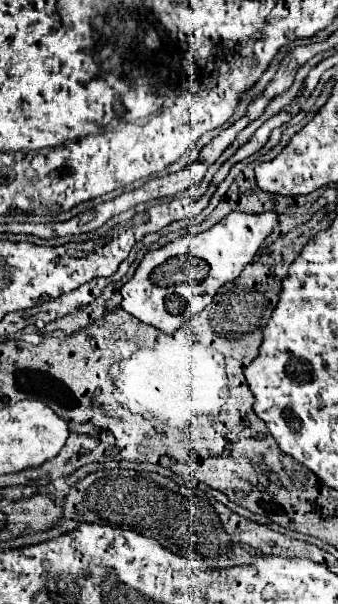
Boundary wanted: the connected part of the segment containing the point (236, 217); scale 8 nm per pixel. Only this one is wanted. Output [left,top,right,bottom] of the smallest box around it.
[121,211,277,333]

